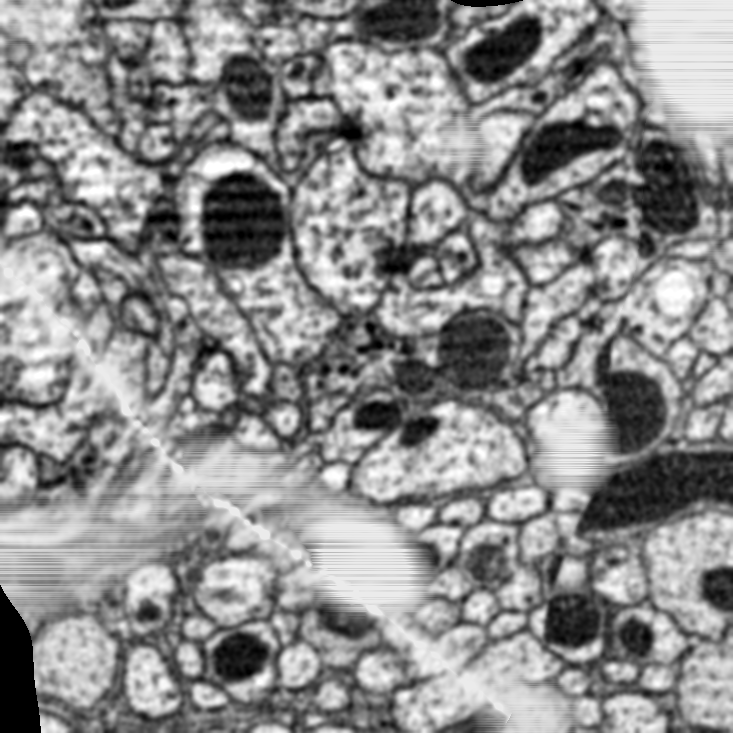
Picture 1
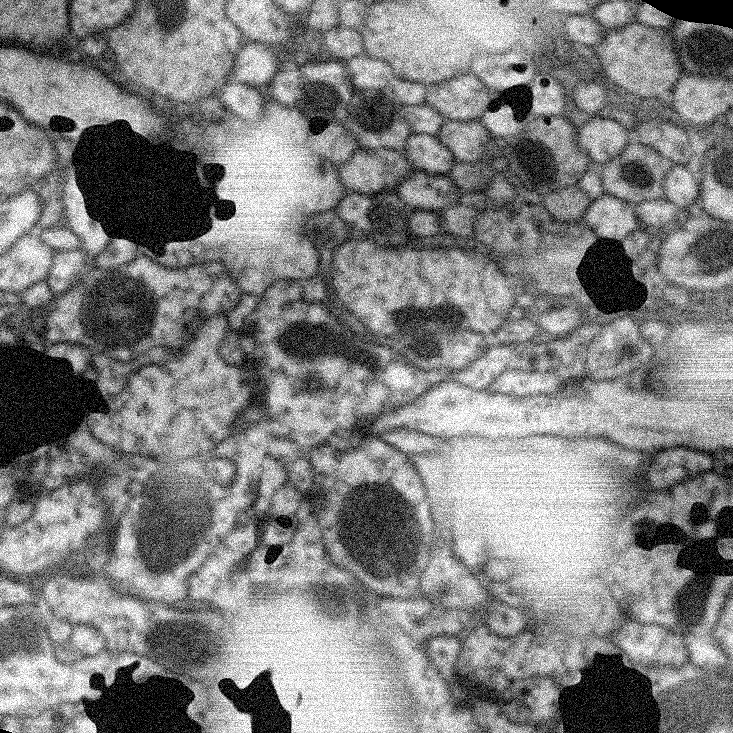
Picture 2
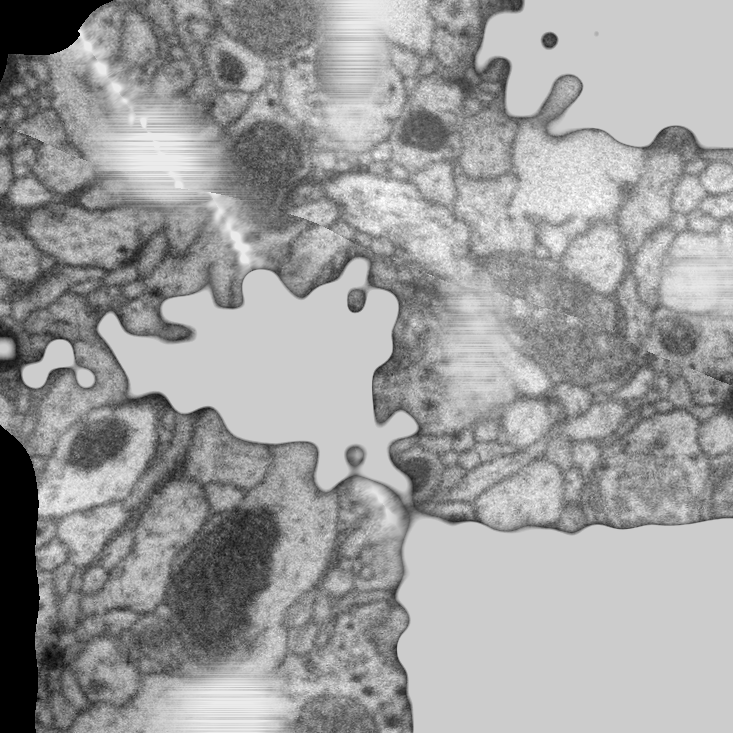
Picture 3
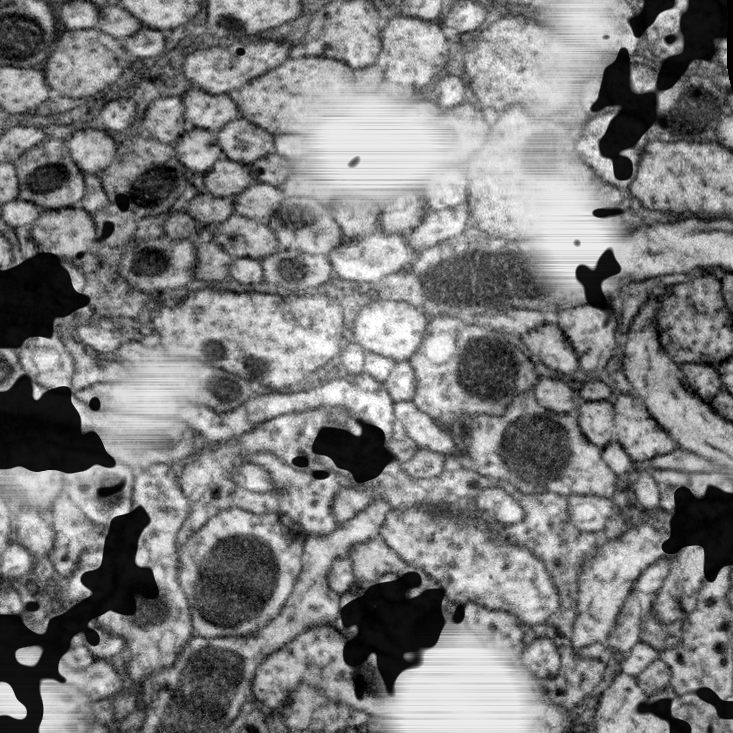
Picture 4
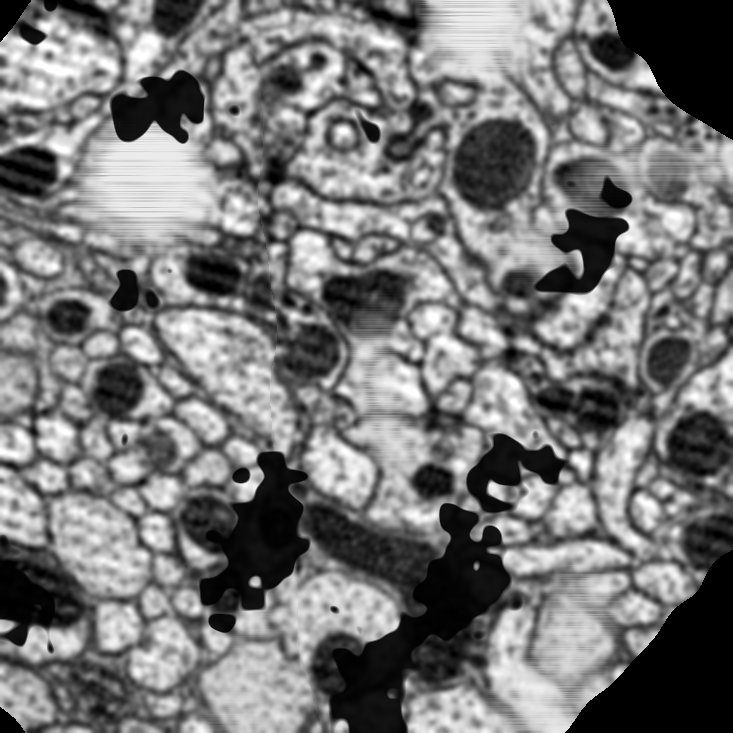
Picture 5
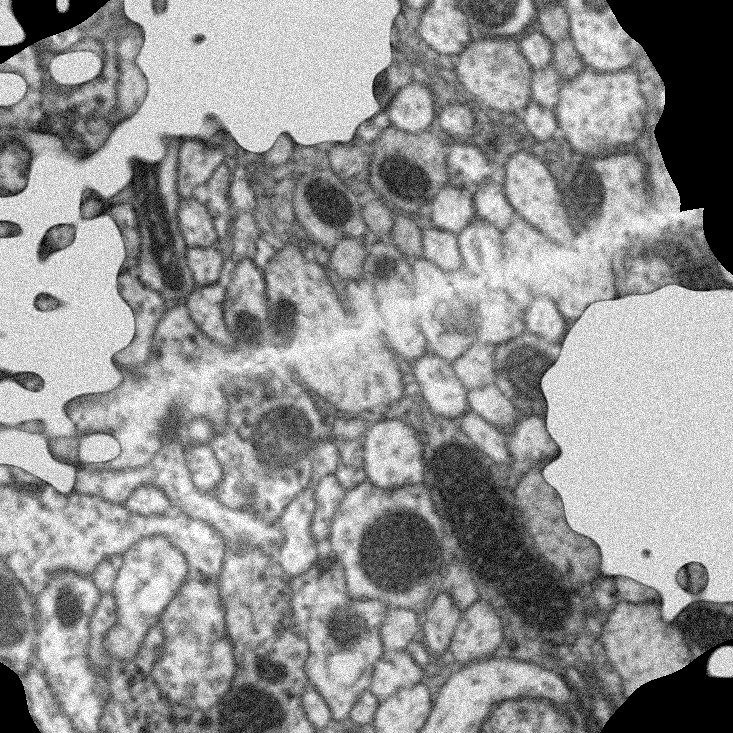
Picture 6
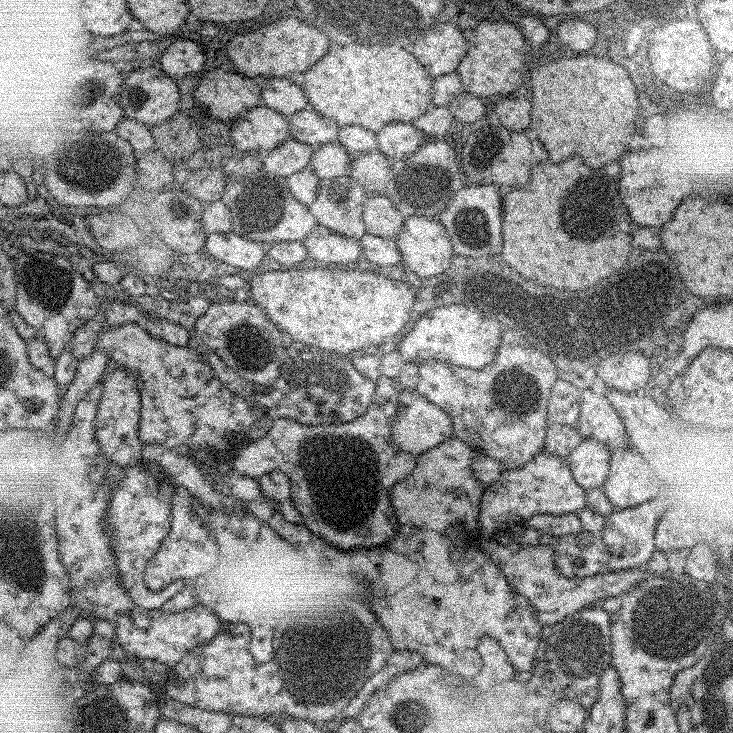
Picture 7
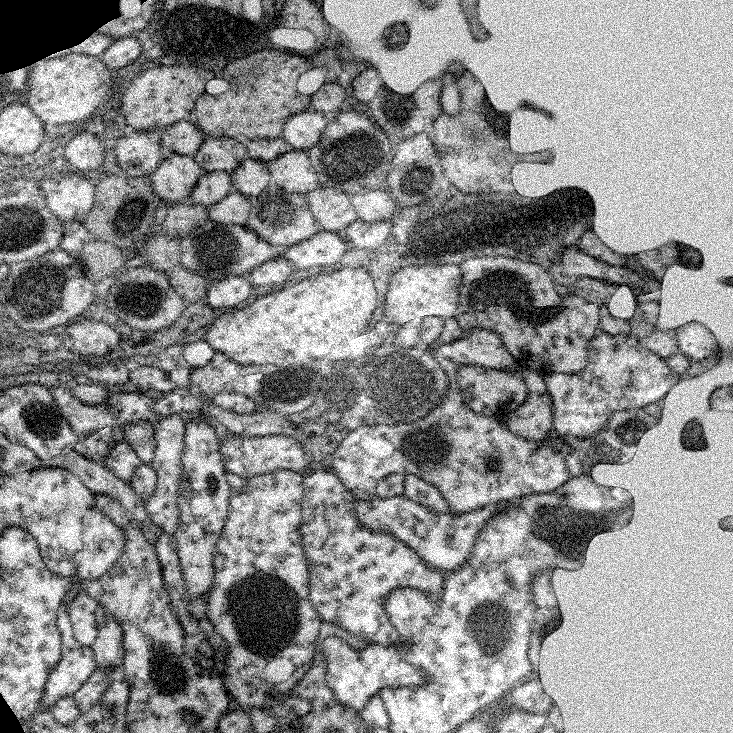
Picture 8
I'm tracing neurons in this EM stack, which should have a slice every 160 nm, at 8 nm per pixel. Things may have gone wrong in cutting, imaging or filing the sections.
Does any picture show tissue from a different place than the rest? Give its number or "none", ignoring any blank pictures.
3

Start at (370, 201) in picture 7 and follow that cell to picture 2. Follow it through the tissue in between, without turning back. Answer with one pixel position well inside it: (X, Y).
(332, 141)

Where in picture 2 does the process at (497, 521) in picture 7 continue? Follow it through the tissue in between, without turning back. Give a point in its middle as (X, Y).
(122, 313)

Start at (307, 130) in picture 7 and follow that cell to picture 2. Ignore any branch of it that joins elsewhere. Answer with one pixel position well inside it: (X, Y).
(462, 98)

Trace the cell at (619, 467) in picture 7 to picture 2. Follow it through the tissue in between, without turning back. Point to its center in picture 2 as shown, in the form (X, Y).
(27, 261)

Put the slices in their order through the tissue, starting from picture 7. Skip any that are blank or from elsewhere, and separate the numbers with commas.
7, 5, 8, 1, 6, 4, 2

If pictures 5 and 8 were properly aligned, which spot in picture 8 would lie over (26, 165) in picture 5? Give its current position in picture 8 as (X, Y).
(42, 426)

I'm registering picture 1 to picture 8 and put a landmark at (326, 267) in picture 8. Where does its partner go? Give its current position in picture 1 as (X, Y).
(498, 485)

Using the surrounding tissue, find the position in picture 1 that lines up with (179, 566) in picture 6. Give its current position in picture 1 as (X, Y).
(508, 191)

